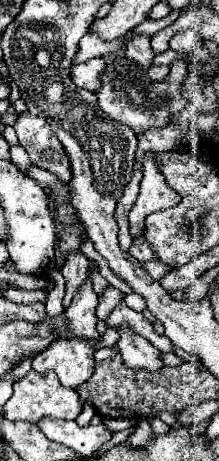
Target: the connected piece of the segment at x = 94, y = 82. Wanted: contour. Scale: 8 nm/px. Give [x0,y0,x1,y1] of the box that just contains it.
[72,58,106,92]

